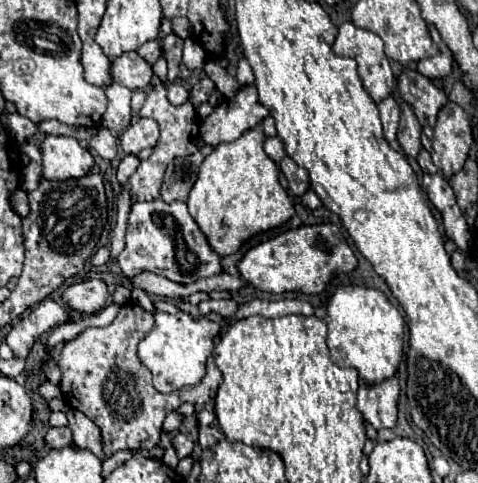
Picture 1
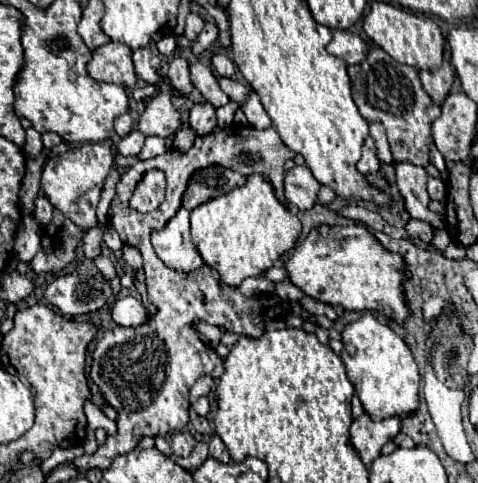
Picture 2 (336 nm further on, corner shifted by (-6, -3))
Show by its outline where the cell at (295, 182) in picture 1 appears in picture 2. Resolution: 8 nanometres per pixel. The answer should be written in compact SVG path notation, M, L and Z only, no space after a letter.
M295 165L285 175L285 199L297 211L307 211L315 205L319 183L307 165Z

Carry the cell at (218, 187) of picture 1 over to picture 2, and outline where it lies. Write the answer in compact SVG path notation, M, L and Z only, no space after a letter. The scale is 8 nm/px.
M255 173L241 187L209 199L191 211L191 237L203 261L217 269L225 285L239 287L245 277L263 275L283 253L295 247L301 221L277 197L267 175Z

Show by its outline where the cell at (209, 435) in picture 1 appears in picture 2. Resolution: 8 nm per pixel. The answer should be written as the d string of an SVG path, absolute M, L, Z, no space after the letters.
M215 435L215 437L211 439L211 443L209 443L209 455L215 457L217 461L221 461L221 463L231 463L231 455L229 455L229 451L227 451L227 447L223 445L223 441L221 441L219 435Z

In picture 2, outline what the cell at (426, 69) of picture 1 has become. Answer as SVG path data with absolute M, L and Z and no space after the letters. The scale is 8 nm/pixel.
M443 61L443 65L435 71L419 71L419 77L421 77L421 83L423 83L423 89L429 93L429 97L441 105L443 99L449 95L451 91L451 85L453 85L453 79L455 79L455 73L449 65L449 61Z

